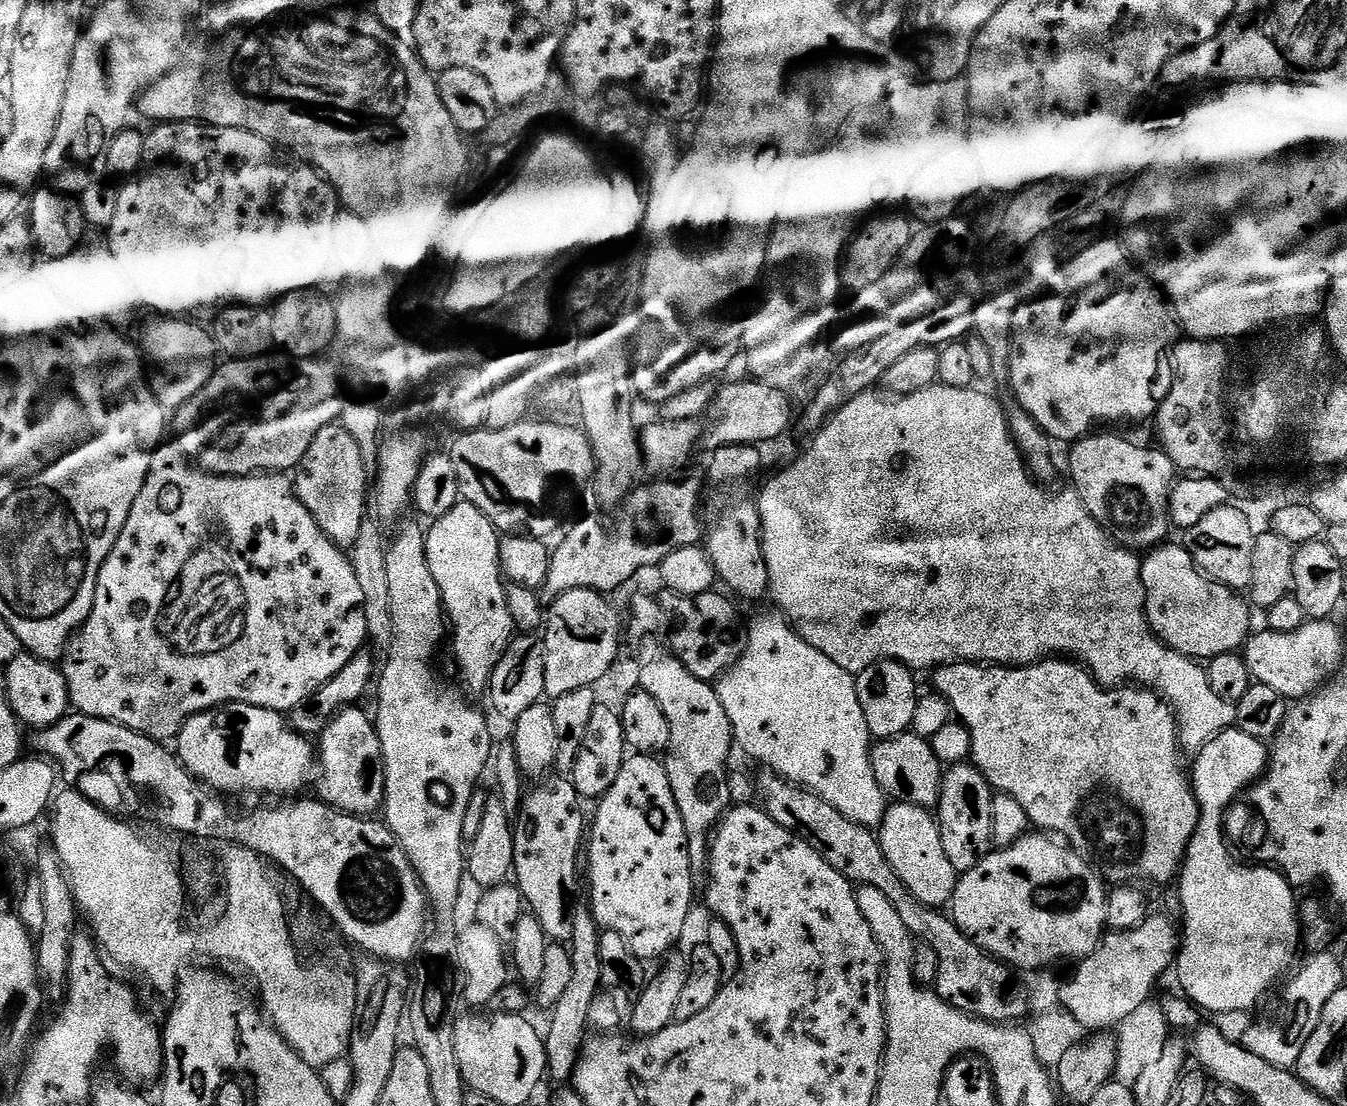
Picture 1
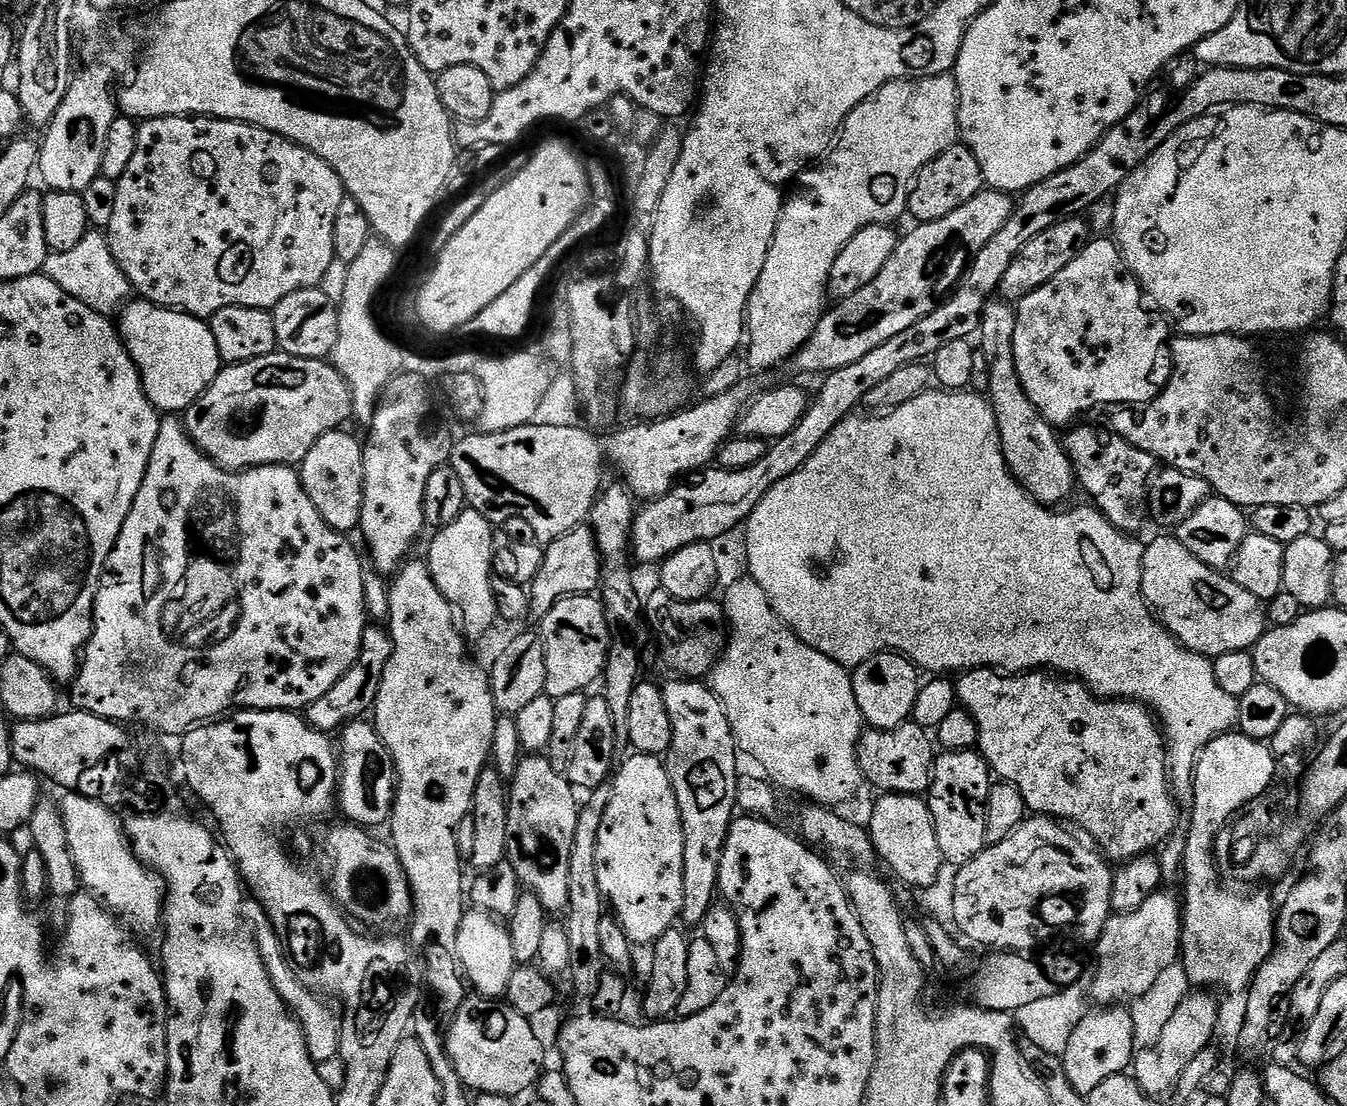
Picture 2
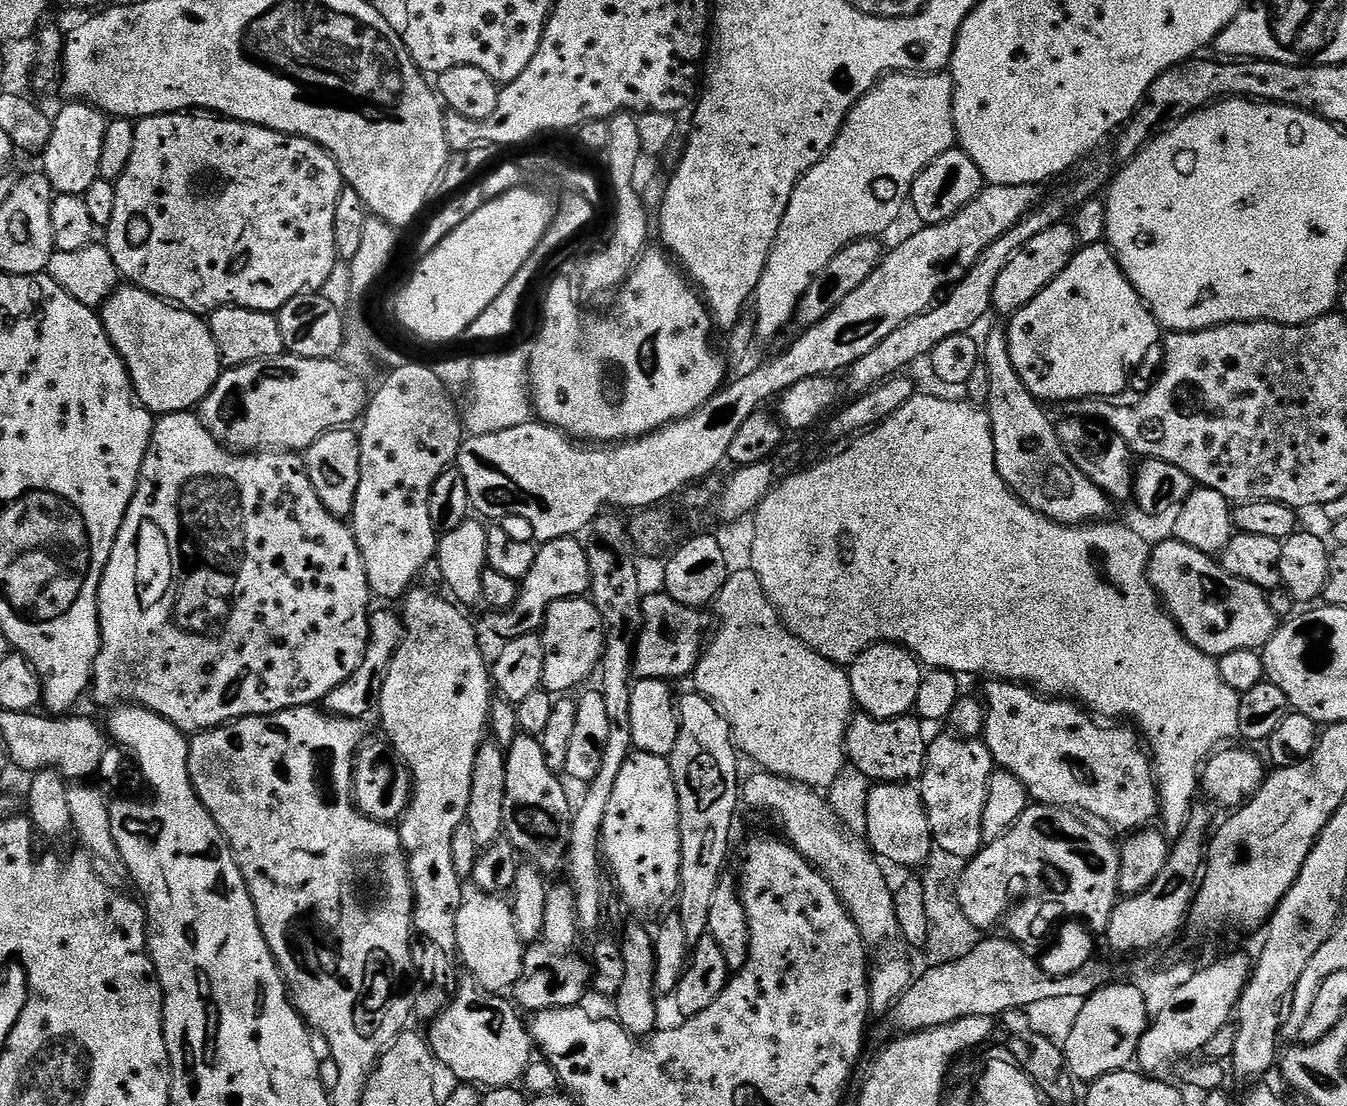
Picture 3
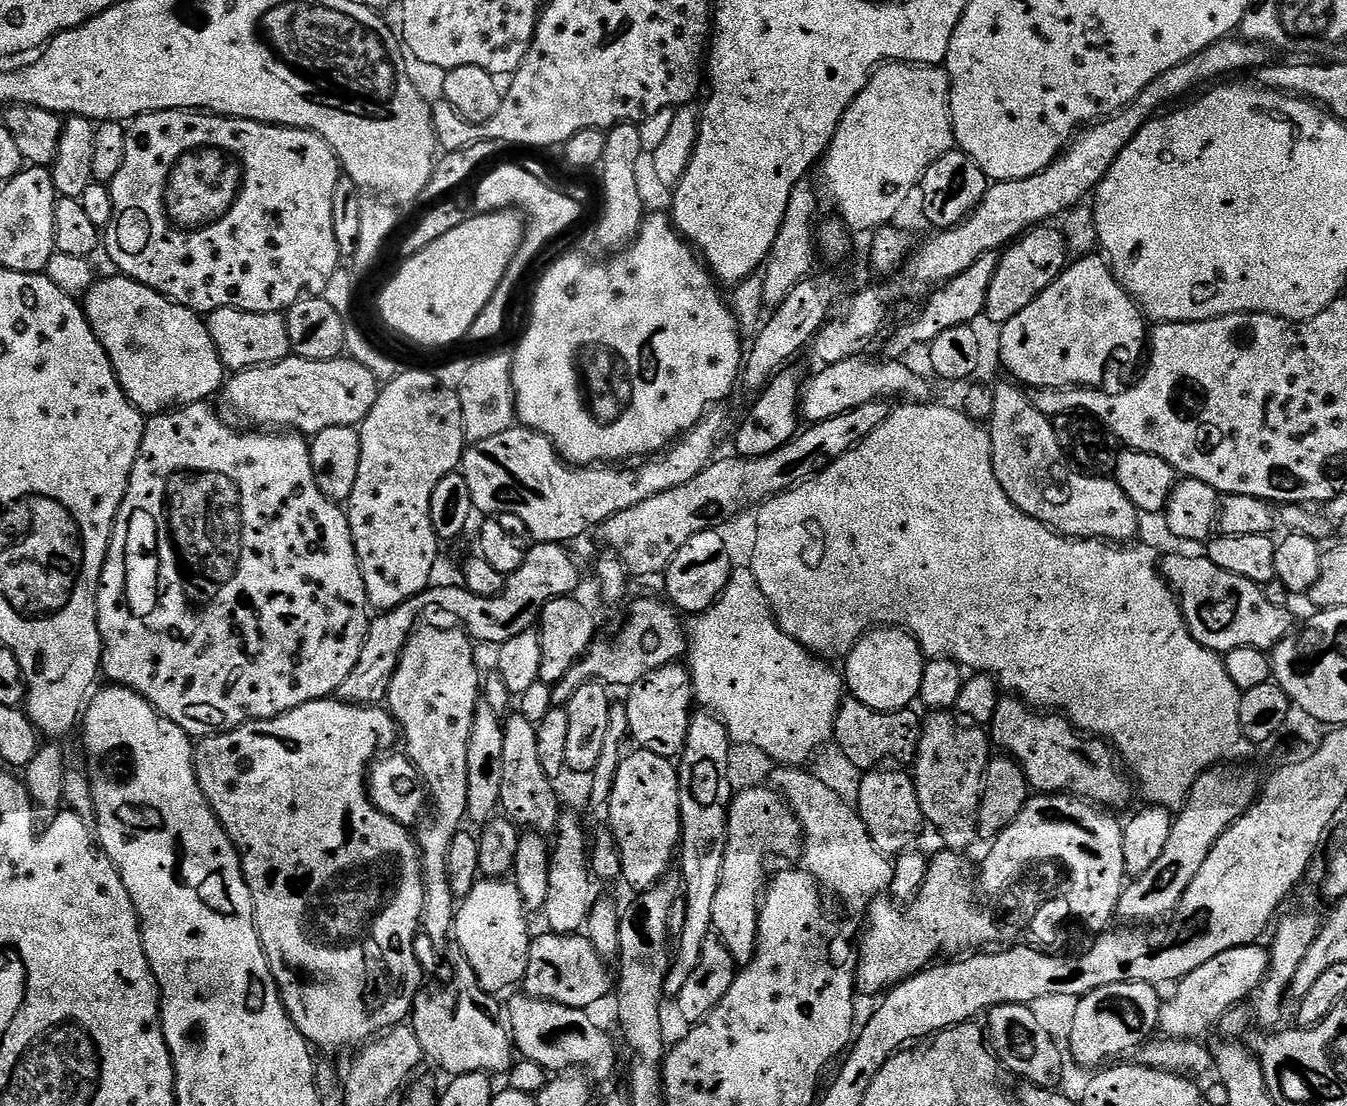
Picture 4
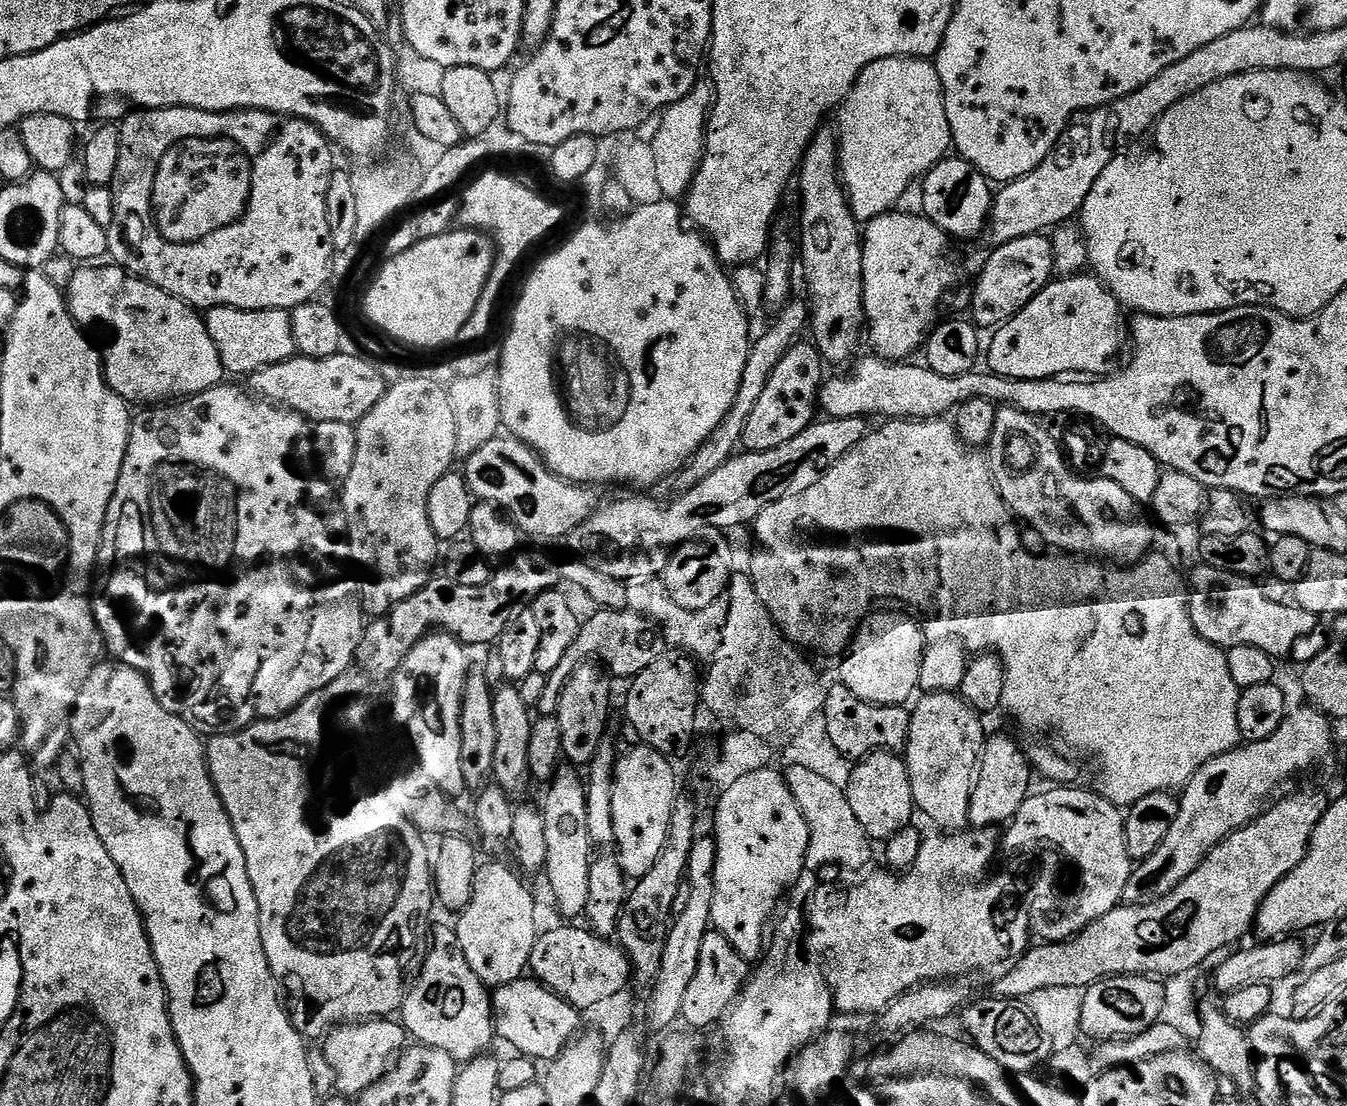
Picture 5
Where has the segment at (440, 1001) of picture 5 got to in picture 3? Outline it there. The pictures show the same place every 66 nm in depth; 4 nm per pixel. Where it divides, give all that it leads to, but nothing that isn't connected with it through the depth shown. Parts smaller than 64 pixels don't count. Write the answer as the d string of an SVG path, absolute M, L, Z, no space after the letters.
M467 983L462 985L460 989L458 989L459 987L455 989L454 995L449 999L444 1011L431 1021L429 1028L432 1029L426 1032L426 1039L432 1046L433 1054L436 1055L437 1061L443 1067L445 1064L460 1079L457 1081L463 1082L465 1085L479 1086L484 1090L511 1088L519 1085L523 1081L525 1070L532 1065L534 1059L531 1031L526 1027L525 1021L523 1024L516 1017L517 1009L511 999L500 994L485 992L475 983Z

